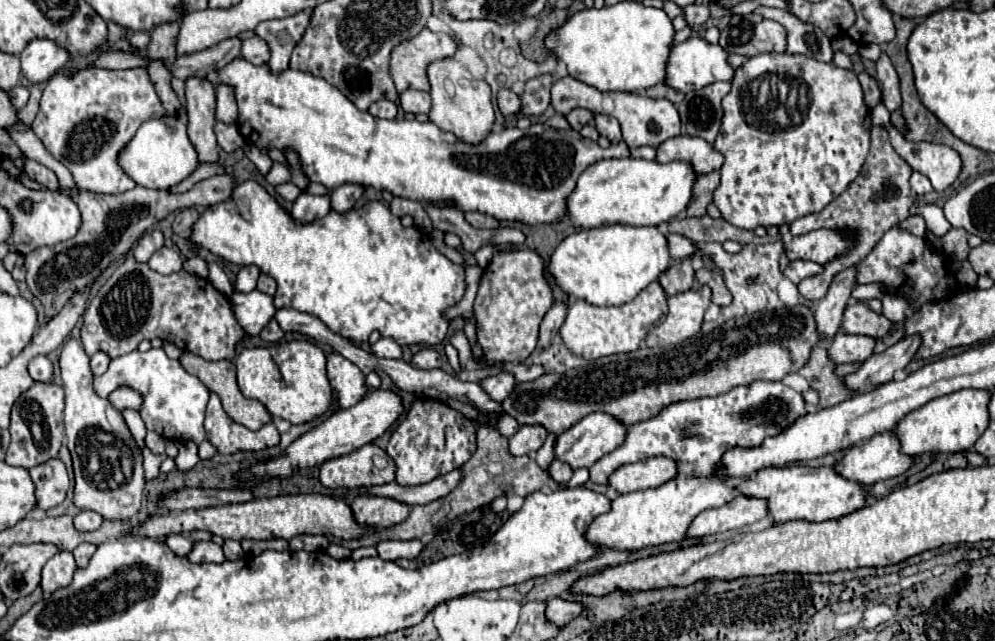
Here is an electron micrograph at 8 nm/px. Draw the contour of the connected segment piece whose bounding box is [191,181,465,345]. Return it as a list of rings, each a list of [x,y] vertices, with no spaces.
[[[245,181],[233,189],[227,201],[211,205],[197,219],[191,229],[191,243],[235,265],[257,265],[277,281],[275,305],[279,309],[291,307],[315,315],[331,331],[353,343],[365,343],[371,331],[379,331],[383,337],[393,337],[399,345],[437,345],[447,335],[443,311],[459,303],[465,293],[463,267],[435,251],[431,243],[429,249],[425,249],[423,233],[415,227],[403,227],[399,217],[379,201],[369,201],[361,209],[343,215],[329,211],[323,219],[299,225],[259,183]]]

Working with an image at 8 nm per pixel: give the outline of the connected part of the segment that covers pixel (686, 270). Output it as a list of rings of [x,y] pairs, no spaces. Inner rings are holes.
[[[689,257],[679,260],[672,259],[667,271],[659,277],[659,283],[667,295],[677,295],[681,291],[689,291],[694,281],[695,271]]]

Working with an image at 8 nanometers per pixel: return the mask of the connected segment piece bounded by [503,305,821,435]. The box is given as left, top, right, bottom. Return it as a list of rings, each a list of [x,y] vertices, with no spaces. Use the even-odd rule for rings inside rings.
[[[803,305],[785,307],[779,311],[763,311],[755,315],[745,315],[739,319],[731,319],[719,329],[699,337],[697,341],[689,341],[685,345],[673,347],[667,353],[651,355],[643,359],[623,357],[623,355],[609,355],[595,361],[587,361],[583,367],[569,369],[565,373],[547,373],[537,381],[519,383],[517,389],[503,401],[503,409],[507,415],[519,421],[519,425],[541,425],[553,435],[561,435],[571,425],[581,421],[589,413],[609,413],[619,419],[623,425],[635,425],[639,421],[655,417],[663,407],[687,401],[687,399],[701,399],[701,397],[715,397],[721,393],[731,391],[739,385],[751,385],[757,379],[767,381],[781,381],[787,373],[799,371],[813,349],[821,341],[821,335],[815,329],[813,311]]]

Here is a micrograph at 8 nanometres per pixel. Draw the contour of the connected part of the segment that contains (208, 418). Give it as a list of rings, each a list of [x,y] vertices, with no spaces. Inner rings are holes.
[[[211,393],[205,415],[207,439],[217,447],[219,453],[235,451],[259,451],[263,447],[275,447],[279,443],[279,431],[273,423],[263,425],[259,431],[249,431],[247,427],[235,423],[221,407],[221,399]]]

